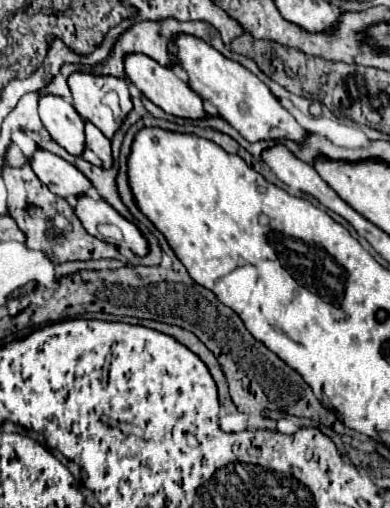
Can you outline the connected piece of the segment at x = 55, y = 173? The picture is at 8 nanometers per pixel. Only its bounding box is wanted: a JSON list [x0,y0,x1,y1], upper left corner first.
[27,148,91,198]

